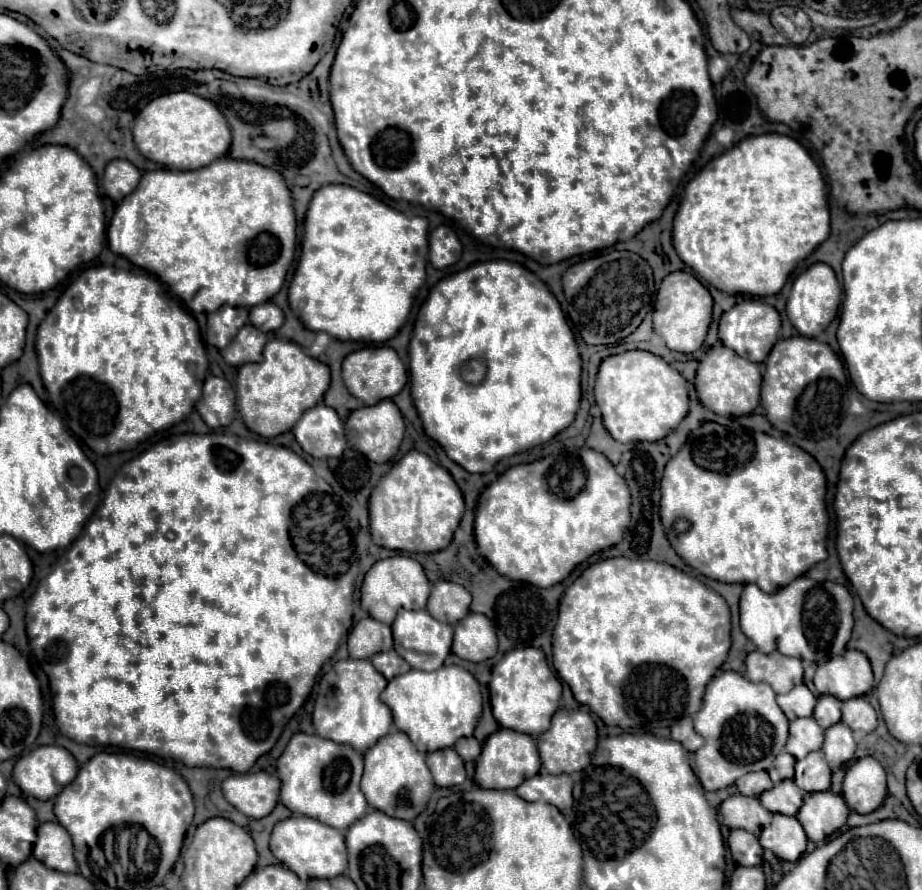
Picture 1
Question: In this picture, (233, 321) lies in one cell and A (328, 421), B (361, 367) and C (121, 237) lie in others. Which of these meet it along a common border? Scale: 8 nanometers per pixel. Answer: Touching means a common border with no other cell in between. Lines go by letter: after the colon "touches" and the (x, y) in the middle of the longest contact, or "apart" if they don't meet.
A: apart
B: apart
C: touches (229, 305)

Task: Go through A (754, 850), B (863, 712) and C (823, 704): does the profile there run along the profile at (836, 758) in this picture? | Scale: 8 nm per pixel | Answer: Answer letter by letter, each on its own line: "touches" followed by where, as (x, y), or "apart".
A: apart
B: touches (848, 726)
C: touches (832, 724)

